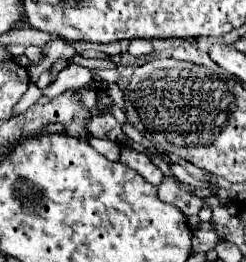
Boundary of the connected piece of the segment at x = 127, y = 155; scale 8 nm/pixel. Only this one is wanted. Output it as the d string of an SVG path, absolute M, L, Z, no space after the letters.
M121 150L121 162L127 164L129 168L133 168L135 172L139 172L147 182L159 186L161 178L163 178L163 172L143 154L143 152L137 152L137 150Z

